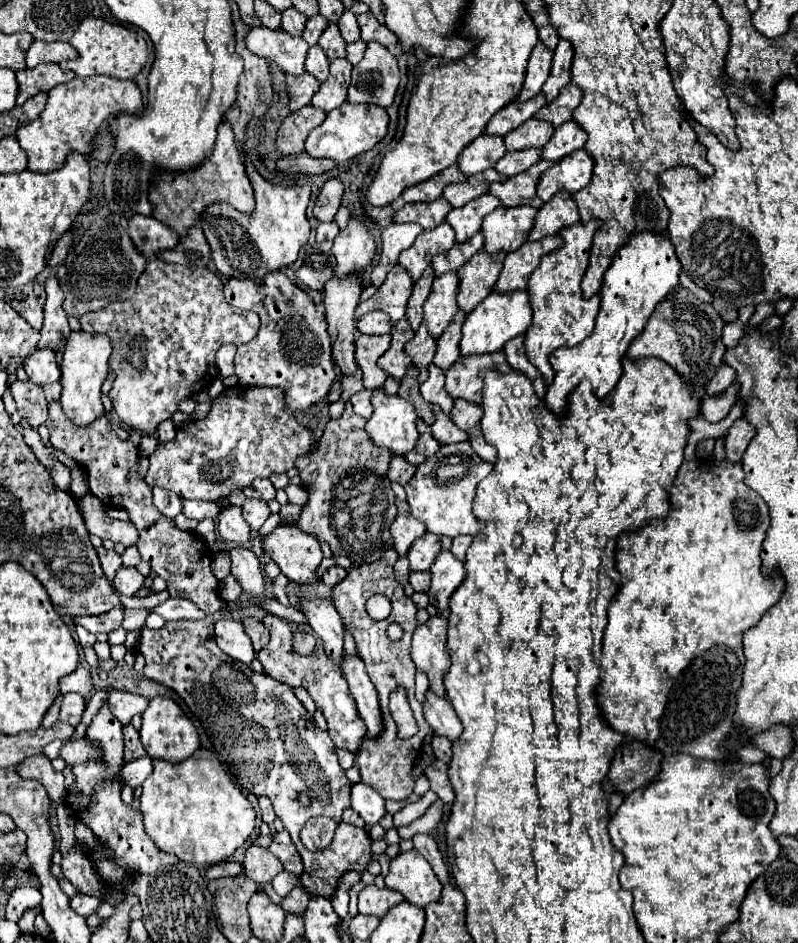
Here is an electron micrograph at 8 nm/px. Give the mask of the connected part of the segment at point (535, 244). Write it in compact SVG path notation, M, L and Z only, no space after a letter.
M544 237L540 241L526 241L520 249L512 251L504 259L504 267L500 271L500 277L494 285L496 293L510 293L518 289L526 289L528 277L532 269L540 263L540 257L558 249L562 245L560 237Z

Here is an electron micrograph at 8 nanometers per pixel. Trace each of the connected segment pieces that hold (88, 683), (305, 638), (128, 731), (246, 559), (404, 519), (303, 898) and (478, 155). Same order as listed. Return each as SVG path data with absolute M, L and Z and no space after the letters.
M78 667L76 671L72 671L68 677L60 679L60 693L80 693L82 697L90 697L90 689L92 689L92 679L88 669Z
M296 631L293 635L293 650L299 655L308 656L310 653L314 653L314 647L316 645L316 639L305 631Z
M132 725L124 727L124 763L136 761L140 757L146 757L144 745L140 745L140 735Z
M234 547L230 557L232 557L232 575L242 585L242 589L252 599L262 595L266 589L266 581L264 581L264 575L260 571L260 561L256 559L256 555L250 549Z
M396 501L396 507L398 507L398 515L392 523L390 533L392 533L392 539L394 539L394 549L398 551L400 557L404 557L408 553L408 549L412 547L412 543L426 533L426 529L424 529L424 523L416 521L410 515L408 503Z
M298 885L298 887L294 887L286 897L284 897L284 901L280 903L282 905L282 909L284 911L292 911L292 913L304 913L304 909L306 909L306 905L308 905L308 901L310 901L310 895L304 891L304 887L302 885Z
M480 135L476 141L472 141L468 147L464 147L456 165L466 177L470 177L488 167L494 167L496 161L500 157L504 157L504 153L506 153L506 147L504 147L502 137Z

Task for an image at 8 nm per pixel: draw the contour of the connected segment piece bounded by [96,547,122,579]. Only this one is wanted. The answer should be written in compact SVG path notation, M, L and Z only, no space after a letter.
M98 547L98 557L100 557L100 563L102 563L102 569L104 569L104 575L106 577L114 577L116 571L122 567L122 561L120 561L120 555L116 551L108 551L106 547Z

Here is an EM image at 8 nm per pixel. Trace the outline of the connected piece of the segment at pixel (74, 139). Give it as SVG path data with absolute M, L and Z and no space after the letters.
M104 75L86 79L76 77L48 91L46 109L40 113L36 121L20 127L16 131L16 139L28 155L28 169L34 173L50 173L62 167L70 151L88 155L92 149L92 137L104 121L120 113L140 113L142 109L142 93L134 81L120 81Z

